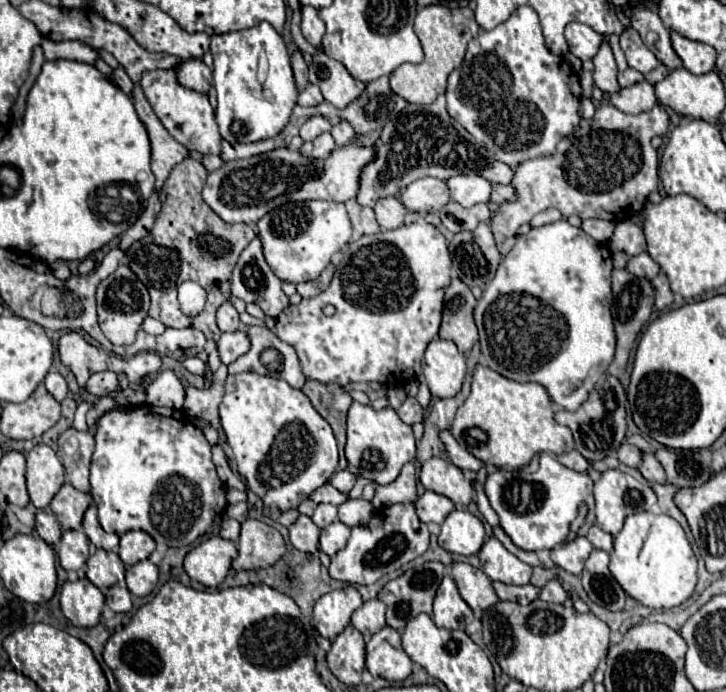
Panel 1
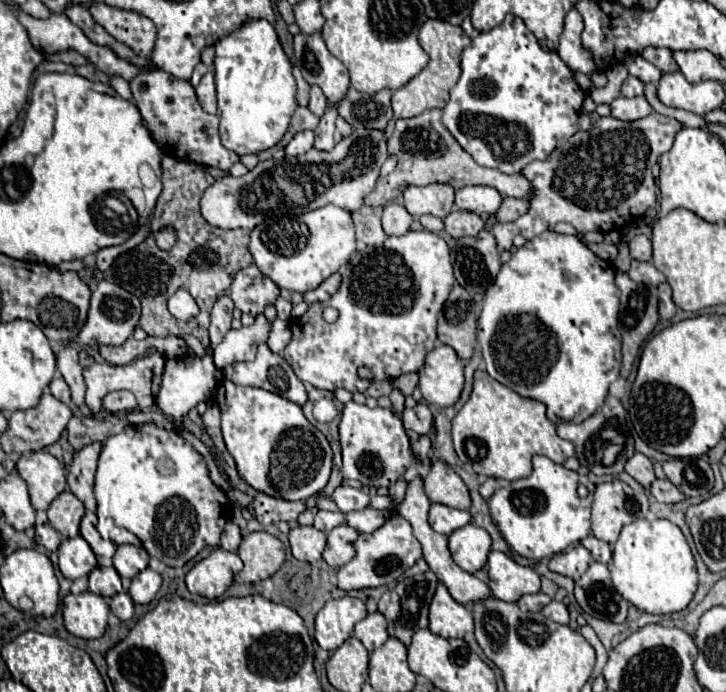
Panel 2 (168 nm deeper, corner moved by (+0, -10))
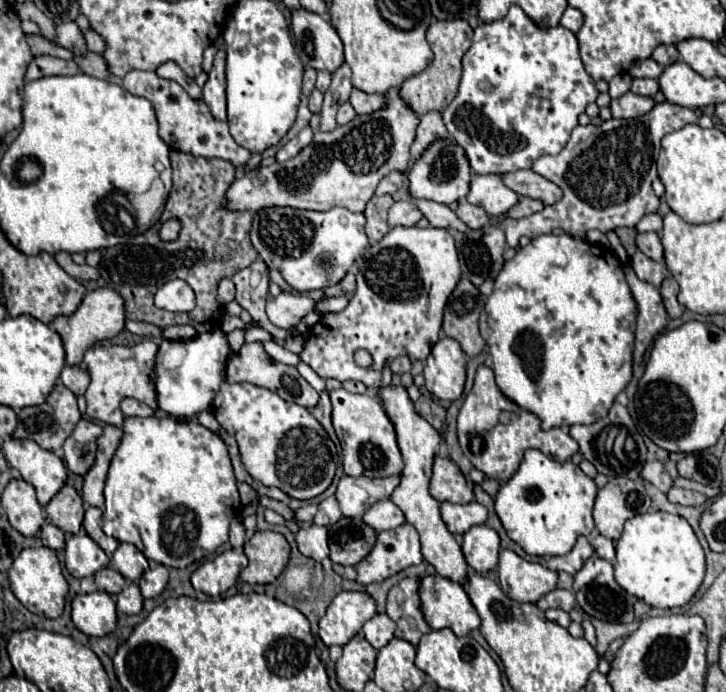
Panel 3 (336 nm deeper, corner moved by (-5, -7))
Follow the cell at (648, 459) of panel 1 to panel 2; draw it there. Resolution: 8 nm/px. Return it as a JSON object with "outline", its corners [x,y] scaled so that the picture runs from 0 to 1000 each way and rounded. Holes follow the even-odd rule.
{"outline":[[[904,694],[895,702],[895,711],[906,725],[915,725],[915,728],[931,728],[945,720],[945,714],[937,711],[923,694]]]}

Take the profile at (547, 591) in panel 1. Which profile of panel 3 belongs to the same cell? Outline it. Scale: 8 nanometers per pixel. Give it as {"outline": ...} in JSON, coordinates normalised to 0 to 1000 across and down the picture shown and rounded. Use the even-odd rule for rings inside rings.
{"outline":[[[753,880],[753,883],[751,883],[751,892],[753,892],[756,897],[770,900],[773,906],[784,906],[784,900],[787,900],[784,886],[781,886],[781,883],[775,883],[775,880]]]}

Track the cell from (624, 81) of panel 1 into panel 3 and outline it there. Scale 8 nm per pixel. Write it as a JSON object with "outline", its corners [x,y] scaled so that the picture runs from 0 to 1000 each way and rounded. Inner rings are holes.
{"outline":[[[872,114],[869,132],[877,137],[899,140],[908,132],[908,120],[905,120],[905,114]]]}

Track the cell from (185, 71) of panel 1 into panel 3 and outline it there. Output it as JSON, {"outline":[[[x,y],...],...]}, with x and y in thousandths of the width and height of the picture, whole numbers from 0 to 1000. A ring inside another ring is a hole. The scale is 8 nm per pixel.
{"outline":[[[307,71],[299,74],[288,114],[280,123],[280,146],[285,149],[296,172],[304,172],[304,175],[313,172],[313,163],[310,163],[310,74]]]}

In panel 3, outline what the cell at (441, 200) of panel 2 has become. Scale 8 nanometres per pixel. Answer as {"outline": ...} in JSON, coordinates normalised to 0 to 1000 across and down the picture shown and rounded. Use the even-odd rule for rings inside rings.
{"outline":[[[621,201],[599,204],[569,238],[563,250],[563,279],[572,288],[594,288],[610,296],[621,296],[624,290],[632,290],[646,279],[646,262],[649,262],[649,241],[638,215]]]}

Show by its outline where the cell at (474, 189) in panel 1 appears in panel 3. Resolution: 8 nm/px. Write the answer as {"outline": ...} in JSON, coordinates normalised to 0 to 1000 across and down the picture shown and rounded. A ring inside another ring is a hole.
{"outline":[[[654,253],[649,259],[643,290],[649,296],[665,299],[674,311],[685,314],[698,308],[715,290],[715,282],[696,270],[687,253]]]}

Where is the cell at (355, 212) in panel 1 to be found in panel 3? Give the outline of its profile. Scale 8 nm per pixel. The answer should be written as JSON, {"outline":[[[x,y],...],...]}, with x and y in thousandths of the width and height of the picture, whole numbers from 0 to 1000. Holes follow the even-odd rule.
{"outline":[[[517,282],[506,293],[506,302],[503,302],[503,314],[506,314],[503,334],[506,334],[506,342],[511,348],[525,348],[533,340],[533,334],[536,334],[533,305],[536,305],[539,296],[541,296],[539,282],[528,282],[528,285]]]}

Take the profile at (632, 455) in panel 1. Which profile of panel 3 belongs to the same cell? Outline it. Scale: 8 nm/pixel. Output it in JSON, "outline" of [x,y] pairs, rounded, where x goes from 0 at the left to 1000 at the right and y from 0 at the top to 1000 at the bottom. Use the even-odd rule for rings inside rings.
{"outline":[[[894,663],[888,672],[886,672],[886,681],[883,681],[883,689],[894,698],[899,698],[908,710],[919,712],[921,704],[924,704],[924,689],[921,684],[913,678],[913,669],[905,666],[905,663]]]}

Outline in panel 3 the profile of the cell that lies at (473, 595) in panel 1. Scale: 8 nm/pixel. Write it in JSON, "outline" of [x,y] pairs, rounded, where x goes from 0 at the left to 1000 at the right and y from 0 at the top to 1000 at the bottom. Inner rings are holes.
{"outline":[[[550,556],[550,559],[528,559],[522,562],[525,568],[525,579],[528,588],[533,594],[533,600],[539,603],[544,623],[547,623],[547,640],[558,666],[555,684],[552,684],[552,698],[550,704],[541,710],[539,724],[555,738],[558,753],[566,756],[580,776],[580,796],[583,796],[583,808],[588,814],[594,814],[602,828],[607,834],[616,834],[618,840],[627,840],[632,845],[643,845],[646,840],[646,819],[638,808],[635,790],[627,782],[627,776],[616,767],[607,744],[605,744],[605,724],[599,724],[591,712],[591,692],[594,692],[594,675],[596,675],[596,663],[605,655],[605,640],[607,640],[607,629],[602,620],[596,620],[583,603],[577,603],[569,591],[569,582],[561,571],[561,565]]]}

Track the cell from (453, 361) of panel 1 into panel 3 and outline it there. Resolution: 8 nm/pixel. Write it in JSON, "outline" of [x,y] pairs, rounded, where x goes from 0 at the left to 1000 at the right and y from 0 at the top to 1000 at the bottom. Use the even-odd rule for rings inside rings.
{"outline":[[[605,490],[596,499],[583,536],[588,565],[607,579],[632,577],[640,559],[640,525],[643,513],[635,507],[635,499],[627,490]]]}

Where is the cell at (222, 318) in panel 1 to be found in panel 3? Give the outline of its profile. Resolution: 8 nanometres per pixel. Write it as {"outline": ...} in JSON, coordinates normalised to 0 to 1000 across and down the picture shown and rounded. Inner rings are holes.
{"outline":[[[307,403],[307,406],[302,409],[299,435],[302,435],[304,441],[313,441],[313,438],[318,438],[321,432],[324,432],[324,412],[321,412],[318,403]]]}

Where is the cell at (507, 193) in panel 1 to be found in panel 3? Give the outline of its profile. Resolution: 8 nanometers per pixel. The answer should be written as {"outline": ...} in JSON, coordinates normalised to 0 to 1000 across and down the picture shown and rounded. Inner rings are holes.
{"outline":[[[718,285],[715,293],[698,305],[698,311],[707,314],[707,316],[718,316],[718,314],[734,311],[734,308],[740,308],[740,305],[745,305],[745,302],[748,302],[748,293],[745,293],[745,290],[729,288],[729,285]]]}

